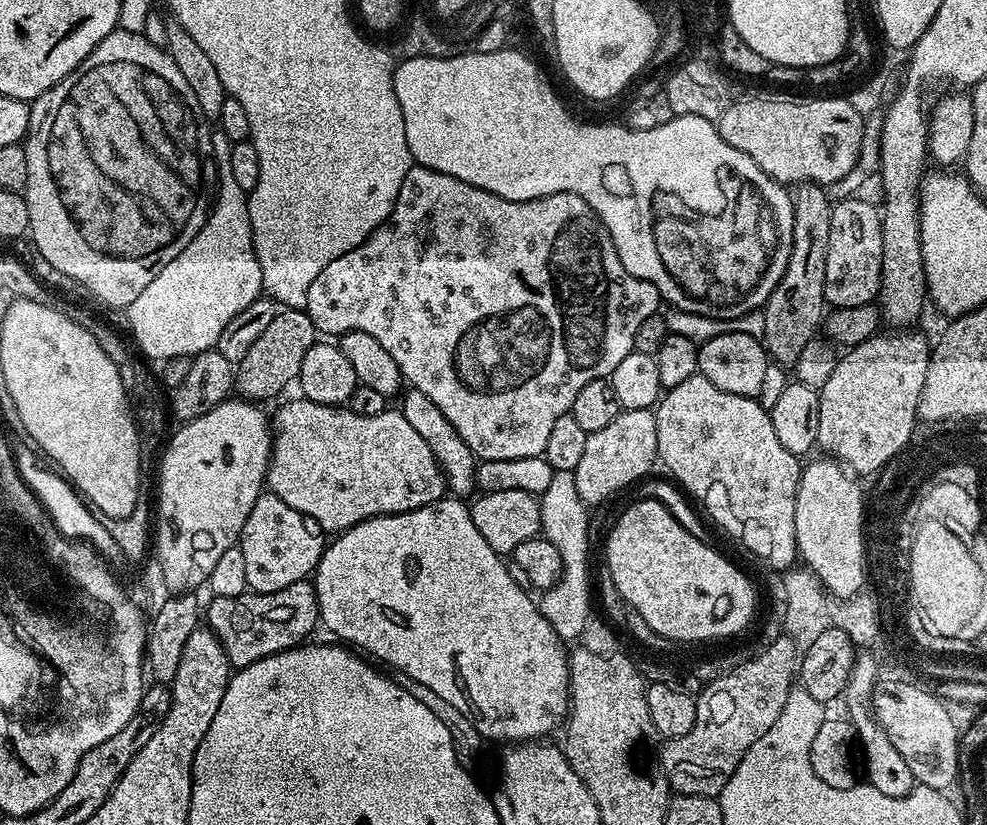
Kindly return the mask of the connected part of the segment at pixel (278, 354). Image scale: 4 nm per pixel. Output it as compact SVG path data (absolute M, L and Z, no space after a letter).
M284 308L277 311L275 318L262 330L262 335L254 346L250 346L246 358L242 358L234 372L234 388L245 400L265 402L276 396L287 384L295 385L300 379L302 358L306 358L306 350L317 343L318 333L314 322L303 308Z

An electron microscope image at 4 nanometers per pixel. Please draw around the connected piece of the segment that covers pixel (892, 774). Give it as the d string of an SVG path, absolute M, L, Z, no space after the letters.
M856 657L846 689L846 700L848 696L846 716L852 721L853 728L856 729L859 751L860 748L864 751L864 768L868 771L867 783L871 784L874 790L882 790L882 794L890 794L890 798L898 798L912 791L916 779L914 774L910 774L910 766L906 766L906 758L902 754L898 754L898 746L894 746L894 742L890 742L886 730L882 730L882 726L870 711L868 703L877 686L873 682L872 676L872 661Z

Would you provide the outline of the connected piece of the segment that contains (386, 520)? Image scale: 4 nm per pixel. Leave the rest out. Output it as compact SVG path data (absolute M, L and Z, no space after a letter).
M437 502L427 504L413 512L399 512L393 516L375 516L369 520L358 522L352 528L339 533L336 540L327 545L318 562L314 573L316 597L320 607L320 624L328 627L333 632L337 641L351 646L356 650L363 650L373 661L381 665L389 664L392 670L414 678L414 682L422 682L422 686L434 690L446 702L451 702L461 714L466 714L470 722L478 730L478 734L485 741L508 740L504 742L536 742L541 738L548 738L556 727L565 723L570 707L568 702L568 658L569 653L564 652L565 641L546 622L540 612L540 605L535 599L531 600L520 589L521 581L513 576L511 567L502 561L501 553L490 550L486 538L478 534L478 526L472 521L472 510L467 503Z

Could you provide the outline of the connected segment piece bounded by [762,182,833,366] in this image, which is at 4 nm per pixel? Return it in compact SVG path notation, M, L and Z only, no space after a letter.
M811 182L791 189L794 206L794 242L786 274L774 286L774 294L763 306L766 330L762 337L769 357L781 366L795 366L806 342L817 339L826 315L826 250L830 246L833 201L823 187Z

